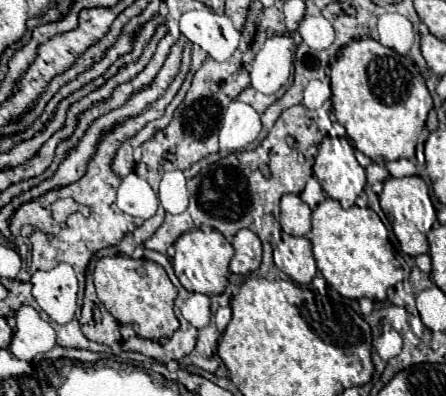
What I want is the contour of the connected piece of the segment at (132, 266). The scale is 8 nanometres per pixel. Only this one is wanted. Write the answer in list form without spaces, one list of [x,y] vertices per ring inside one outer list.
[[[108,256],[96,262],[94,286],[100,302],[120,322],[136,330],[138,336],[148,340],[170,338],[178,330],[178,318],[174,316],[174,300],[178,290],[170,282],[166,270],[146,258],[134,260],[128,256]]]

